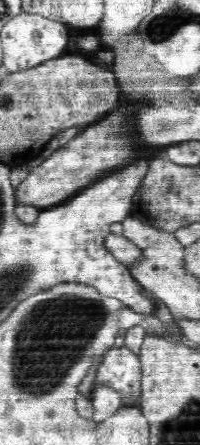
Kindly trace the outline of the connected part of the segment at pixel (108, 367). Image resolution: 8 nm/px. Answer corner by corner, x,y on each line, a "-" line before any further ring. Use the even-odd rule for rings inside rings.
127,346
110,348
96,370
96,379
108,382
121,395
141,394
142,367
140,358

